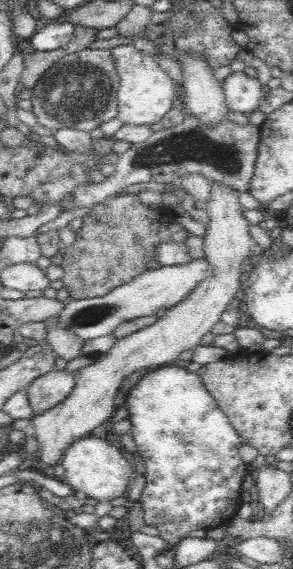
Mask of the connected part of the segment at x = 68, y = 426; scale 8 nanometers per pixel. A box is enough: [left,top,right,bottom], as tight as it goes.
[30,181,255,466]

